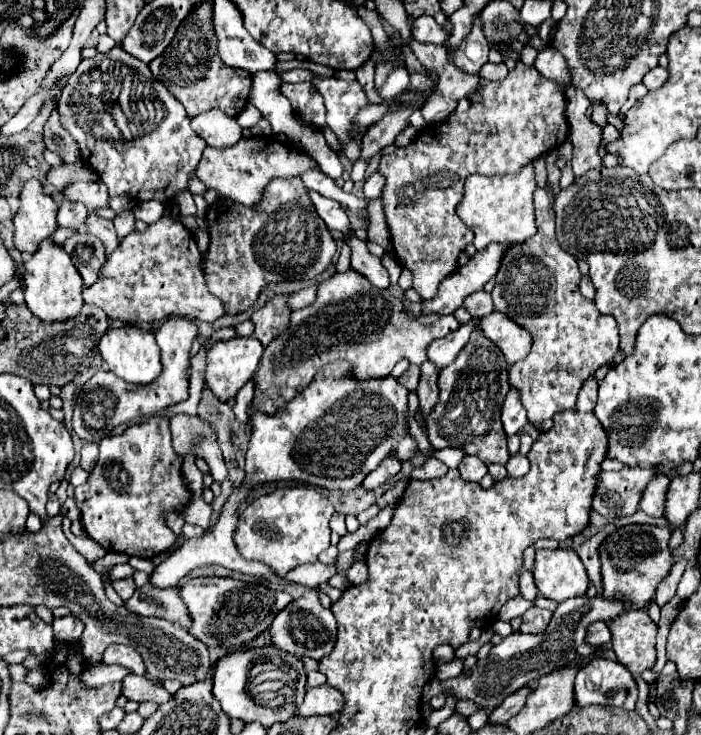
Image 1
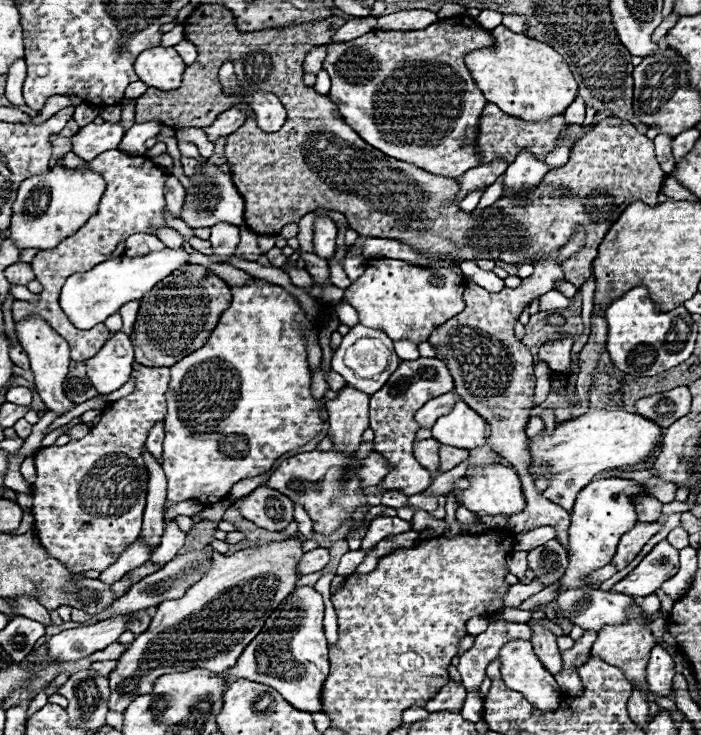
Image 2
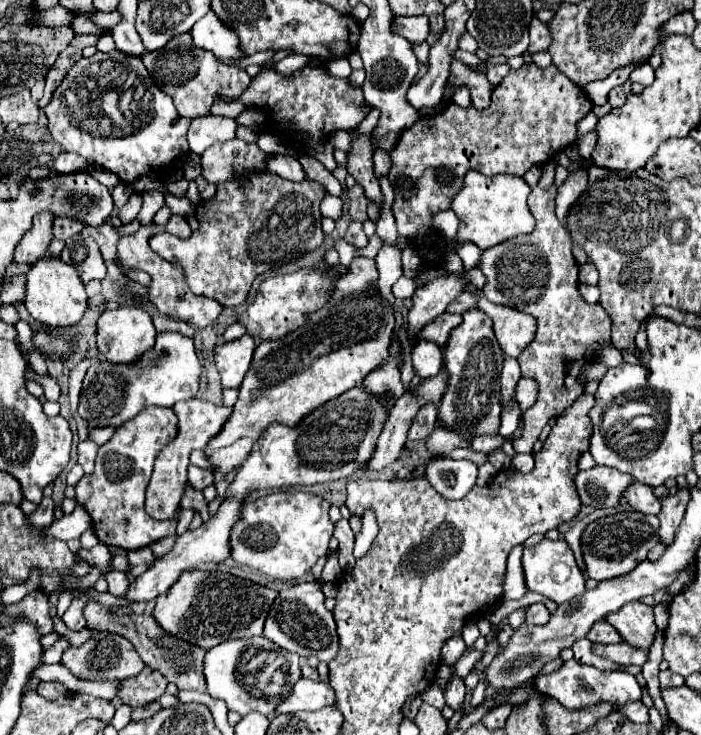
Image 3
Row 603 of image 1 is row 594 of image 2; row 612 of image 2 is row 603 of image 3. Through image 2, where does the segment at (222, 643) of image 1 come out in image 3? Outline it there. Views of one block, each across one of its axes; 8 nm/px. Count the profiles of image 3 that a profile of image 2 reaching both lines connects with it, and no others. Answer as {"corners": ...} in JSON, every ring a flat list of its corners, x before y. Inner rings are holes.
{"corners":[[186,570,164,594,156,598,152,616,164,632,208,650,216,646,216,642,224,642,224,638,260,636,268,606,274,598,276,590,258,586,228,572]]}

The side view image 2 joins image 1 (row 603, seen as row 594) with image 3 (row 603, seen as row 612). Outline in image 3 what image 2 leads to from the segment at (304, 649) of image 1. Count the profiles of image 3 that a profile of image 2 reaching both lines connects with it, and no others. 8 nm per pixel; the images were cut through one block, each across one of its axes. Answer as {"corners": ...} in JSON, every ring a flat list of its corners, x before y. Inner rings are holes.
{"corners":[[332,554,318,580,314,580,312,584,302,582,302,584,296,584,292,588,280,590,276,600,272,602,272,606,268,610,268,616,264,622,264,636,268,640,272,640,276,646,280,646,288,652,294,652,302,658,316,656,322,662,334,660,336,652,338,652,338,634,336,634,334,616,324,606,324,594,320,590,320,584,330,582,330,580,338,580,340,572,342,572,342,568,338,564,338,554]]}

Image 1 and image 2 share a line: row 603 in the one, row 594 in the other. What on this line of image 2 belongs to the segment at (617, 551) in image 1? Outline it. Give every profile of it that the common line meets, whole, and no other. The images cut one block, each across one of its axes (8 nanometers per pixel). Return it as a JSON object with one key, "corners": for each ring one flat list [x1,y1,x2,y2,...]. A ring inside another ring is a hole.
{"corners":[[666,540,656,544,654,550,618,584,612,586,612,592,630,594,634,598,654,594,666,580,678,572,678,550]]}

